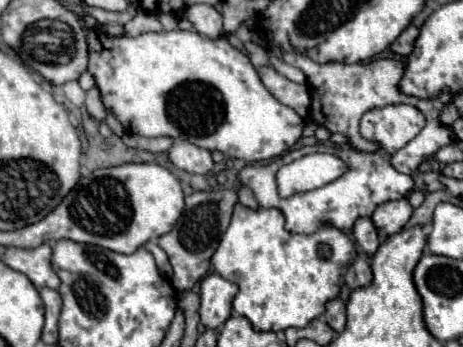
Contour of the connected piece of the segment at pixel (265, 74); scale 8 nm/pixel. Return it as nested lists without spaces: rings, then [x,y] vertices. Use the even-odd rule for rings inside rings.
[[[260,66],[258,76],[260,76],[262,84],[266,86],[266,90],[278,102],[282,102],[282,104],[290,106],[292,110],[296,110],[302,118],[308,118],[308,114],[310,114],[310,88],[306,84],[290,82],[288,78],[280,76],[270,66]]]

